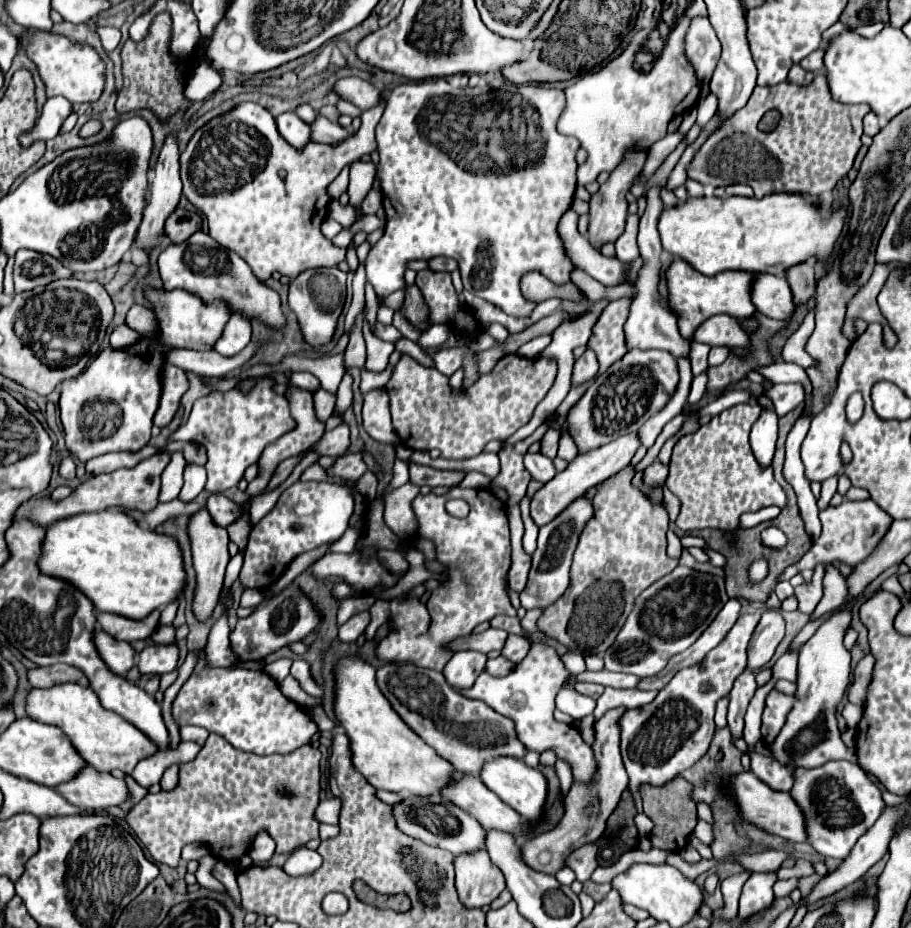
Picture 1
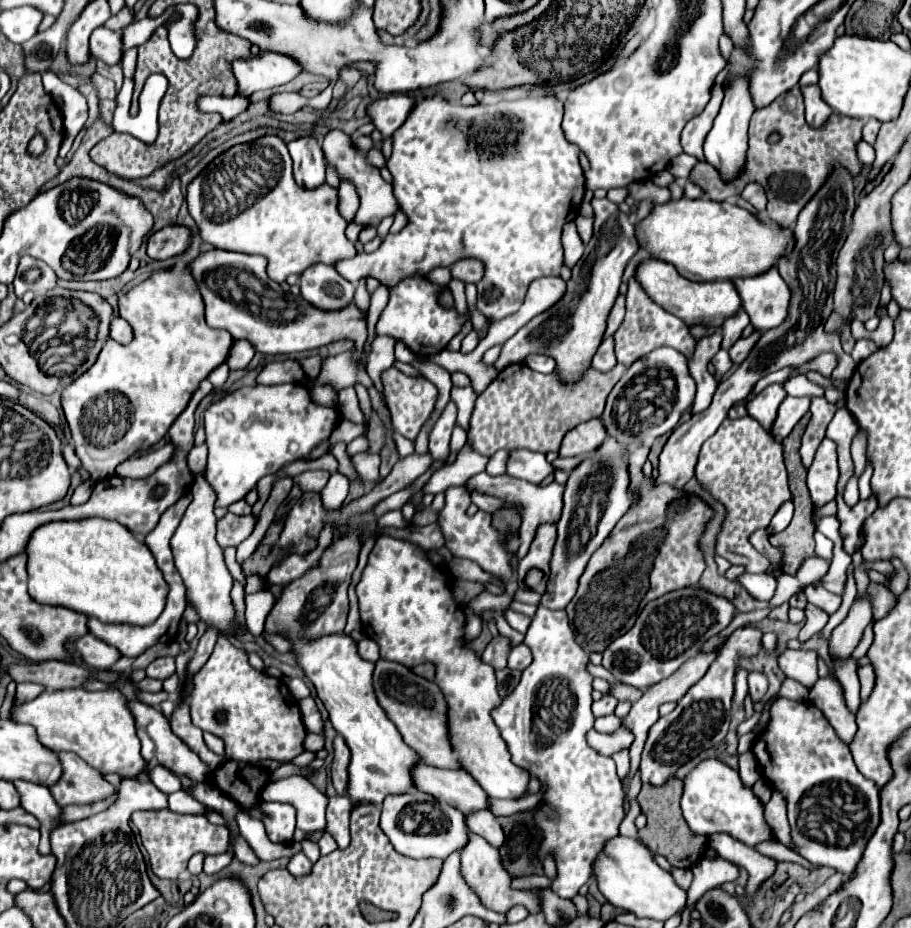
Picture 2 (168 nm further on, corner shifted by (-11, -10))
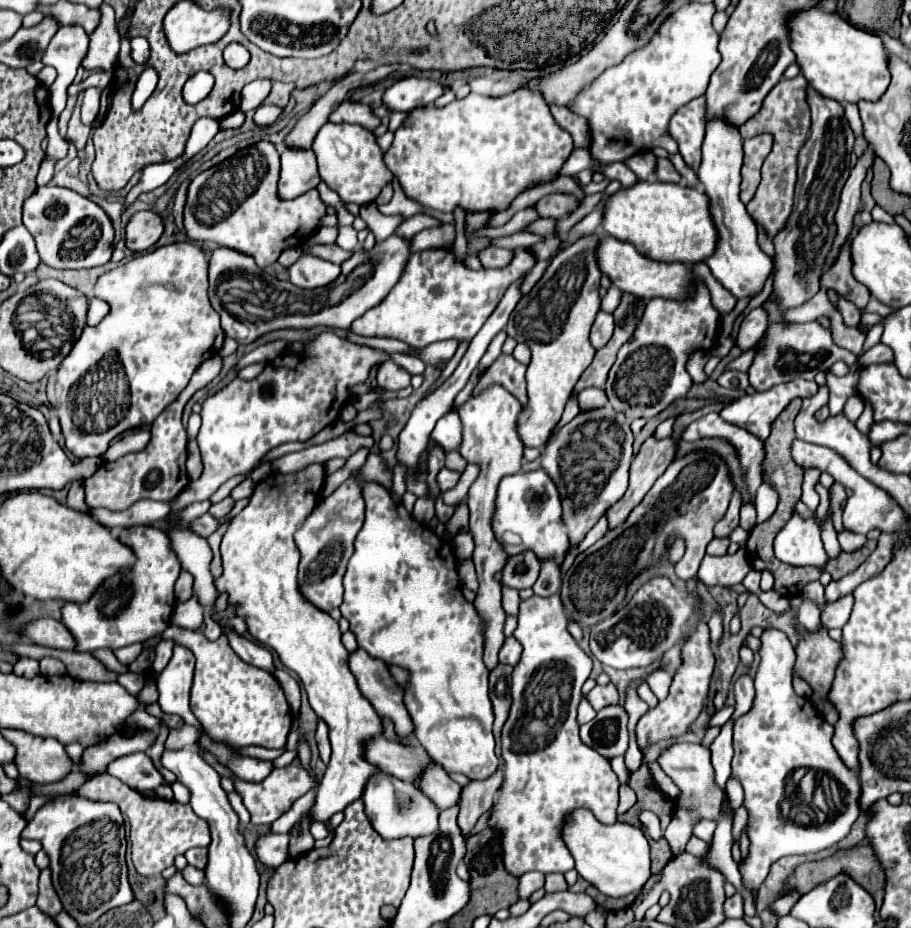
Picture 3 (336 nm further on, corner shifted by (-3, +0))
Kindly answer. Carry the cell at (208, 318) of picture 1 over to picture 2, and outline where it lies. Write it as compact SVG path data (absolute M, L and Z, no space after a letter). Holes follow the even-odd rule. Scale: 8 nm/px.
M172 266L168 270L154 272L130 292L118 296L118 312L132 326L134 340L130 344L106 340L94 366L68 384L62 392L62 410L72 432L76 456L92 480L112 476L120 462L164 438L172 422L180 416L192 394L198 390L198 384L226 360L232 346L232 336L226 330L214 330L206 324L202 302L202 294L196 280L190 276L188 266Z

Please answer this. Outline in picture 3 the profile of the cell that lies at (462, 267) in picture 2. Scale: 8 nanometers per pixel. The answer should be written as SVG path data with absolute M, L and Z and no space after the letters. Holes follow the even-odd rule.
M488 246L488 248L482 248L476 256L484 268L504 268L512 258L512 250Z

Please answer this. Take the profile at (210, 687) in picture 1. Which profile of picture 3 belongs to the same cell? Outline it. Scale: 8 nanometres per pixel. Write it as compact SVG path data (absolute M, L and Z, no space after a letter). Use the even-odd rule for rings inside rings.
M171 624L162 633L162 639L188 646L194 652L196 670L190 708L204 732L214 738L214 742L224 742L232 748L250 744L258 744L264 748L286 746L292 726L292 710L284 696L284 690L270 672L242 662L230 648L226 636L212 642L202 632L190 632Z

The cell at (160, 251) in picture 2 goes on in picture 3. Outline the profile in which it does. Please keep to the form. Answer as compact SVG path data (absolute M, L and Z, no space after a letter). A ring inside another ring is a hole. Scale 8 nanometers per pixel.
M138 212L126 226L126 246L134 252L148 250L164 234L164 222L156 212Z

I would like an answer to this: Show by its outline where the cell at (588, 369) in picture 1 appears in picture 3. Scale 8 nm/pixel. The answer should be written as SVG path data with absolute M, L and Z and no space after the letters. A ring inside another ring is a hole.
M598 312L596 322L592 326L592 334L590 334L590 342L596 350L600 350L602 346L606 346L606 342L612 338L614 332L614 316L606 314L606 312Z

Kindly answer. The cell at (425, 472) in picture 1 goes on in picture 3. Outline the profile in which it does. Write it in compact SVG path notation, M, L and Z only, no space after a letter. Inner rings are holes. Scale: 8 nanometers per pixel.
M544 470L518 472L518 474L510 474L510 476L502 478L502 482L500 482L500 516L494 518L494 532L496 532L498 540L502 540L502 546L510 556L518 554L522 550L534 550L540 560L552 558L556 562L562 562L564 554L568 550L568 534L564 530L560 516L562 516L562 508L560 508L558 490L556 490L554 482L550 482L550 476Z

